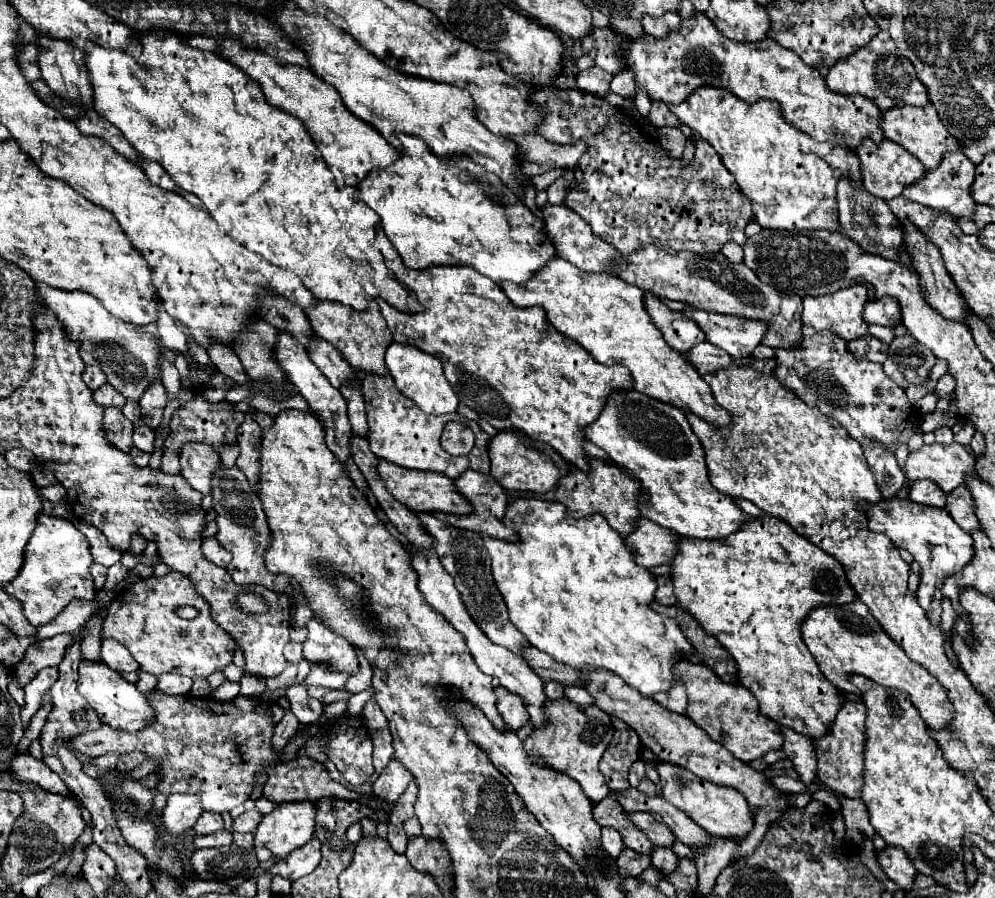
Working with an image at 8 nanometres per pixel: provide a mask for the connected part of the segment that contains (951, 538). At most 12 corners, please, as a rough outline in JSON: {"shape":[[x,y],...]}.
{"shape":[[861,504],[871,532],[921,564],[917,598],[941,624],[943,578],[973,558],[945,508]]}

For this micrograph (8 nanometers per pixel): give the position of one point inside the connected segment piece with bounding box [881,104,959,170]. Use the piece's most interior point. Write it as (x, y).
(919, 130)

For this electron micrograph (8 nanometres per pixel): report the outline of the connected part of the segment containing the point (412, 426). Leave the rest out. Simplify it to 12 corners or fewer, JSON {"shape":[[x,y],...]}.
{"shape":[[365,374],[369,446],[403,468],[459,478],[489,474],[491,436],[469,422],[467,456],[441,448],[447,422],[427,416],[393,388]]}

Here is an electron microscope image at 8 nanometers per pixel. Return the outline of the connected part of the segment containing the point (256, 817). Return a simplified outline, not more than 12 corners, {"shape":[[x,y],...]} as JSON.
{"shape":[[243,812],[233,820],[233,832],[255,832],[263,814]]}

